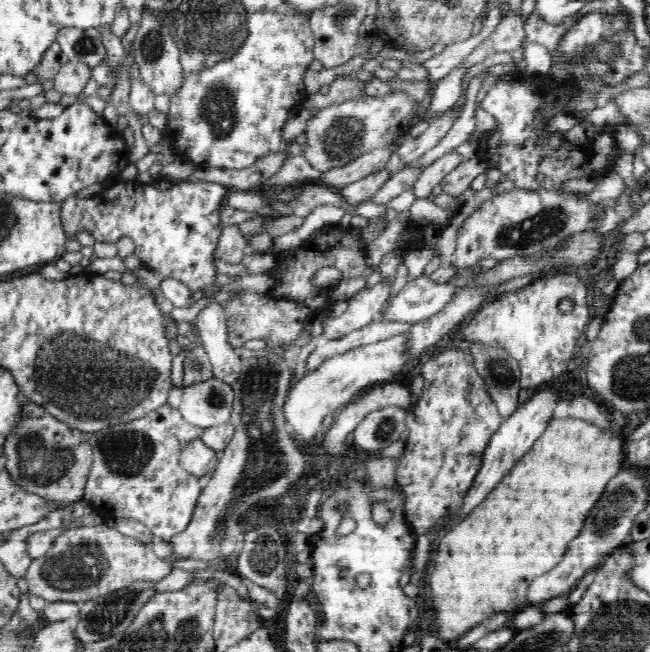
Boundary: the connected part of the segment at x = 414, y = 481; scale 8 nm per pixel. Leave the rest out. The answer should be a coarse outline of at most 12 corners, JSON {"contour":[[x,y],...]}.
{"contour":[[468,350],[421,364],[397,467],[416,536],[462,508],[504,422]]}

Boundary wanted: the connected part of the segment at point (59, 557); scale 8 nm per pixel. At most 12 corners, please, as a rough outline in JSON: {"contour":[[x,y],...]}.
{"contour":[[102,524],[31,560],[28,593],[85,602],[172,569]]}

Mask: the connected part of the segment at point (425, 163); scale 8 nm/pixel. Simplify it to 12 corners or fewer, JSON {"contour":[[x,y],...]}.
{"contour":[[490,69],[470,79],[459,117],[414,165],[424,170],[467,143],[475,131],[475,103]]}

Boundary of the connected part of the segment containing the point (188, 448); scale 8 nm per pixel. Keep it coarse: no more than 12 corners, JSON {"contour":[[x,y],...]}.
{"contour":[[200,439],[181,450],[180,466],[199,480],[214,471],[215,451]]}

